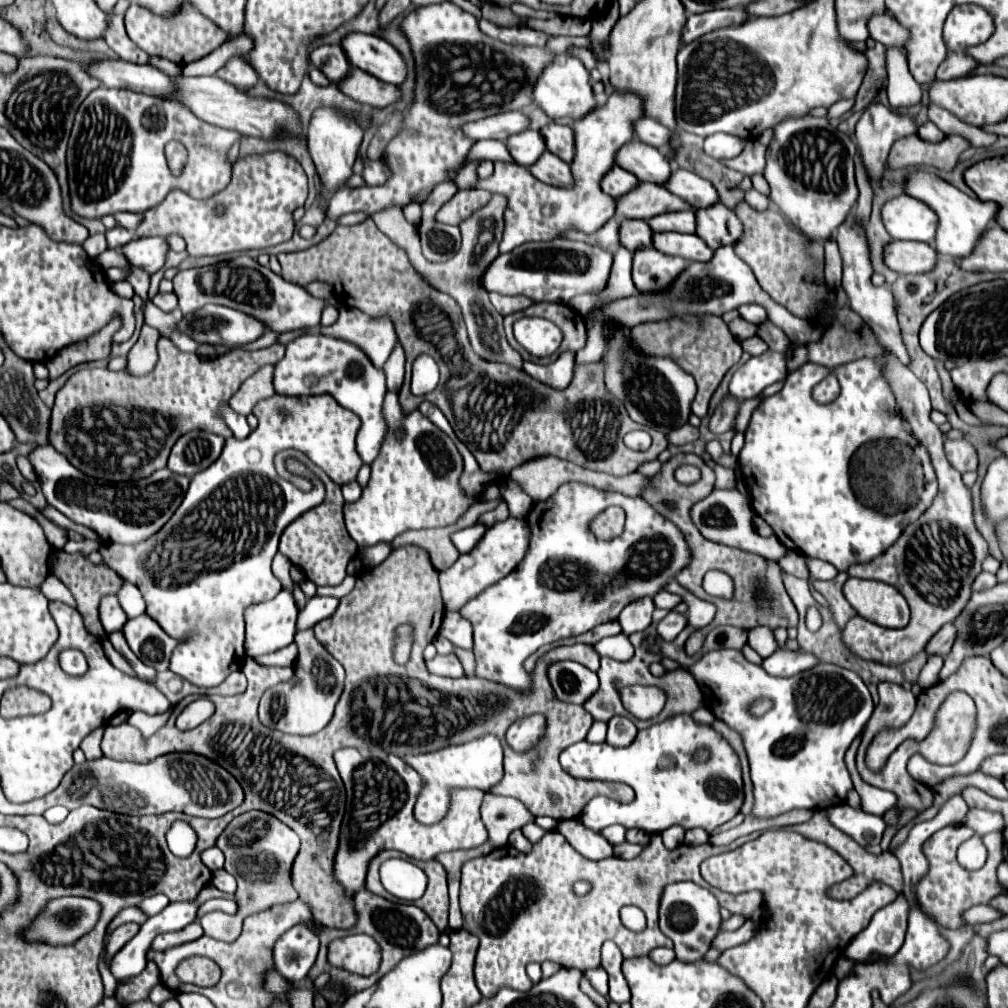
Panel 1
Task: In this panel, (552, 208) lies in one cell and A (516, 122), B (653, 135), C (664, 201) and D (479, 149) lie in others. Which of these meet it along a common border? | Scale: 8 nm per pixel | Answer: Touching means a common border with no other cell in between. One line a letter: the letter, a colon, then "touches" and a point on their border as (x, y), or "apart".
A: apart
B: touches (633, 125)
C: touches (614, 207)
D: touches (503, 160)

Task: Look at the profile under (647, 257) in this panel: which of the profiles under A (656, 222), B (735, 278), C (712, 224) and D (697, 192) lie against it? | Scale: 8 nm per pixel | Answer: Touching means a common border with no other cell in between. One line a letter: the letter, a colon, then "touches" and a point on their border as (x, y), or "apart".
A: apart
B: touches (666, 289)
C: apart
D: apart

